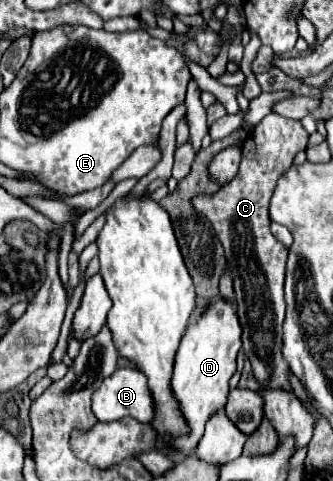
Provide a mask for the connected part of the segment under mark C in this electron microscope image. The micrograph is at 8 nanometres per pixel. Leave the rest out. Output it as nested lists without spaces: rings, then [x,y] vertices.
[[[269,113],[241,145],[239,173],[223,185],[215,195],[193,197],[193,207],[205,215],[223,249],[233,275],[237,315],[243,327],[243,351],[251,361],[253,377],[265,389],[291,389],[291,369],[281,355],[283,345],[283,277],[287,247],[283,247],[269,231],[269,201],[277,179],[293,165],[293,157],[305,149],[309,141],[307,131],[299,121]]]

